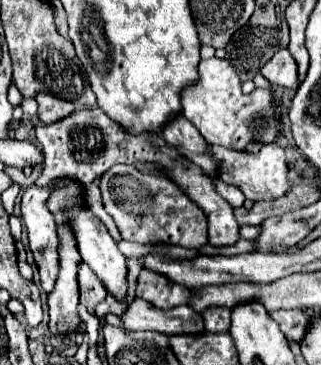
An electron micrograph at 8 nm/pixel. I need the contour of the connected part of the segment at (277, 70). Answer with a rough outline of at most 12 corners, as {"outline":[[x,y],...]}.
{"outline":[[278,51],[262,75],[280,87],[298,83],[290,51]]}

